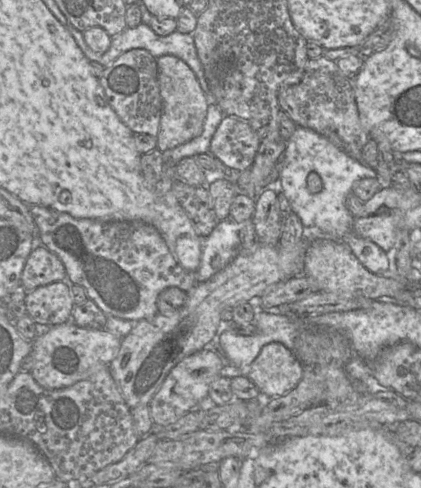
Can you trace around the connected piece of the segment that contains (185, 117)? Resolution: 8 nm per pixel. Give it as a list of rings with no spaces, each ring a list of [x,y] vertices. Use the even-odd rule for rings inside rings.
[[[163,55],[157,58],[158,83],[162,98],[162,116],[157,135],[157,149],[173,149],[198,137],[207,115],[209,100],[202,91],[193,70],[180,58]]]

